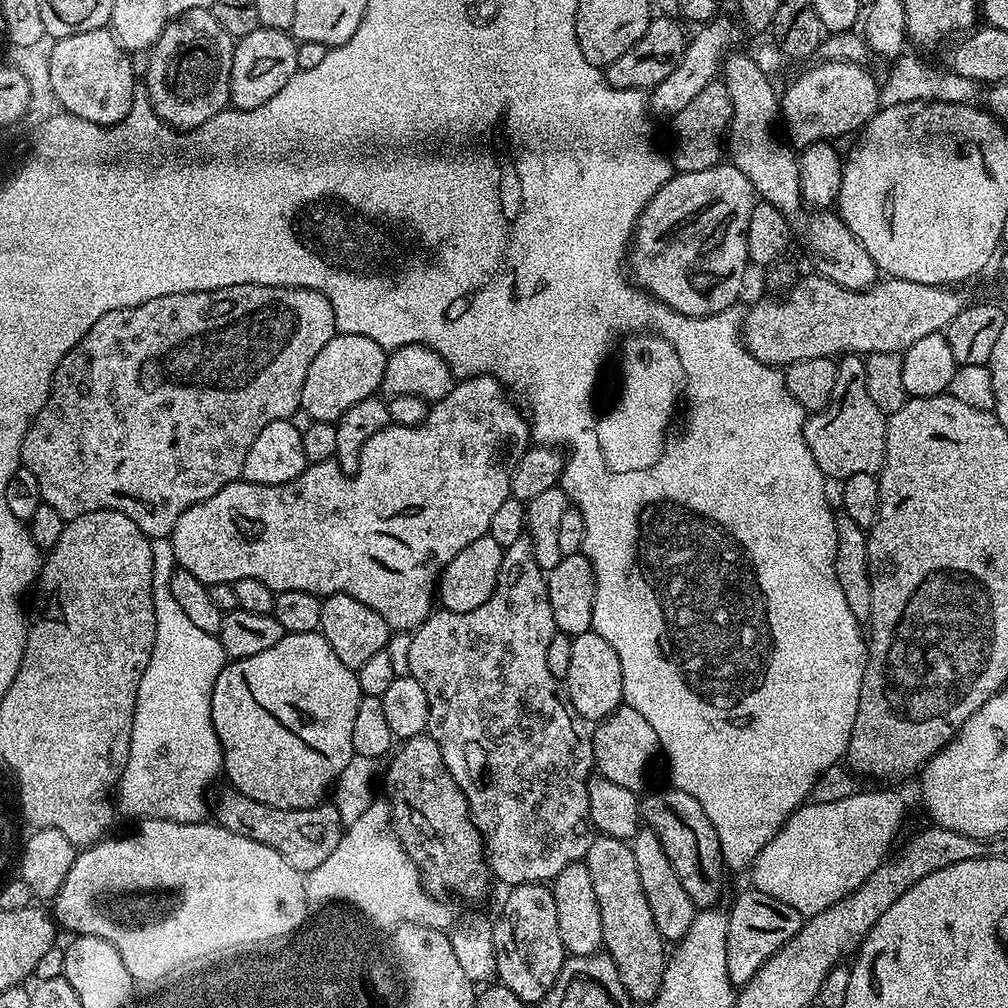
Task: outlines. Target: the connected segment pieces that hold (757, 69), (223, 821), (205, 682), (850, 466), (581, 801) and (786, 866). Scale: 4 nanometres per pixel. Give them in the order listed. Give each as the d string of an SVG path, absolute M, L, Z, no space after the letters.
M729 51L722 65L722 83L726 90L730 90L732 103L732 122L726 133L727 159L735 168L742 170L746 178L750 178L750 186L763 203L778 206L778 210L788 220L789 229L794 233L795 239L796 236L800 239L809 262L816 267L813 269L819 275L830 278L830 282L846 290L865 292L878 280L874 258L866 254L858 238L850 234L846 222L835 211L809 210L806 207L800 193L799 159L782 135L778 88L776 92L771 78L764 73L763 66L754 57L736 51Z
M224 786L216 804L214 800L214 820L226 830L242 834L242 838L270 846L270 850L282 854L282 858L286 858L286 862L290 862L290 866L300 873L314 870L314 866L322 866L322 862L330 858L334 846L338 846L346 827L340 821L335 804L331 802L321 802L313 808L275 808L254 802L254 798L246 798L246 794L231 786Z
M171 539L152 540L152 601L156 633L154 650L150 662L138 682L138 698L134 710L134 722L130 734L130 754L126 758L126 770L122 774L114 800L128 816L140 820L169 820L183 824L199 824L209 815L210 804L204 801L208 784L221 775L224 767L224 755L218 742L218 734L212 725L210 702L212 687L218 674L224 668L226 657L222 650L219 635L194 626L188 617L174 602L172 576L177 570L174 558L174 546Z
M844 354L836 365L834 394L821 412L813 412L804 422L804 441L814 454L814 462L823 470L825 477L844 481L854 474L876 474L884 466L888 422L882 410L874 406L870 390L866 390L866 366L864 356Z
M522 535L518 538L518 542L514 542L514 546L504 550L502 566L498 570L498 582L494 586L490 598L486 598L486 602L482 602L482 606L478 606L478 610L469 612L433 611L428 619L411 633L408 675L416 679L418 686L422 686L422 690L426 690L428 695L430 714L428 715L427 735L432 736L434 742L438 742L438 746L442 750L442 758L446 762L454 782L458 782L458 786L464 791L464 797L468 799L468 808L472 811L474 826L480 831L480 836L484 840L488 871L495 879L497 876L504 886L551 882L566 866L583 861L584 855L593 842L591 835L584 836L590 832L588 777L594 772L592 741L572 725L574 716L562 695L561 685L554 678L554 674L550 674L550 666L546 666L546 649L550 647L550 638L554 638L556 631L554 610L550 610L545 569L540 568L534 558L532 541L528 539L527 535Z
M861 790L850 798L842 798L838 802L818 802L817 804L805 802L796 811L788 815L788 820L776 831L772 841L752 861L750 865L750 873L752 872L751 887L762 894L770 894L770 898L778 898L778 902L786 902L786 906L794 906L794 910L798 910L800 915L805 918L816 916L822 910L834 906L842 898L849 896L858 886L862 886L862 882L866 882L866 878L870 878L870 874L874 874L876 867L884 863L889 855L888 847L891 846L892 839L895 838L896 831L899 830L900 823L903 820L904 800L896 792L867 792L867 790Z

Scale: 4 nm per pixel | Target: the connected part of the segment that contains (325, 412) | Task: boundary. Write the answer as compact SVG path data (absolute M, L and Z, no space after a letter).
M345 332L332 336L330 342L318 350L314 362L310 362L310 370L306 370L300 407L310 414L313 421L339 420L342 414L346 414L346 410L350 410L350 406L354 406L354 402L362 402L380 392L387 361L388 352L378 346L374 338Z

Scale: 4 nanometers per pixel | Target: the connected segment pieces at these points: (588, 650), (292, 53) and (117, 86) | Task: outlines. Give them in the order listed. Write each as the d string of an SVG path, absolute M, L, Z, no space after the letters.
M591 631L572 637L570 670L566 681L566 700L577 717L585 716L591 722L607 719L622 704L622 662L614 654L614 646L598 633Z
M255 28L250 34L239 37L232 49L231 107L254 110L270 102L270 98L274 98L274 94L278 94L278 90L282 90L282 86L286 86L298 71L296 45L297 41L288 32L273 28Z
M105 27L82 34L59 37L46 64L46 78L63 111L69 115L90 116L96 124L108 127L129 116L138 95L133 61L121 47L115 33Z

